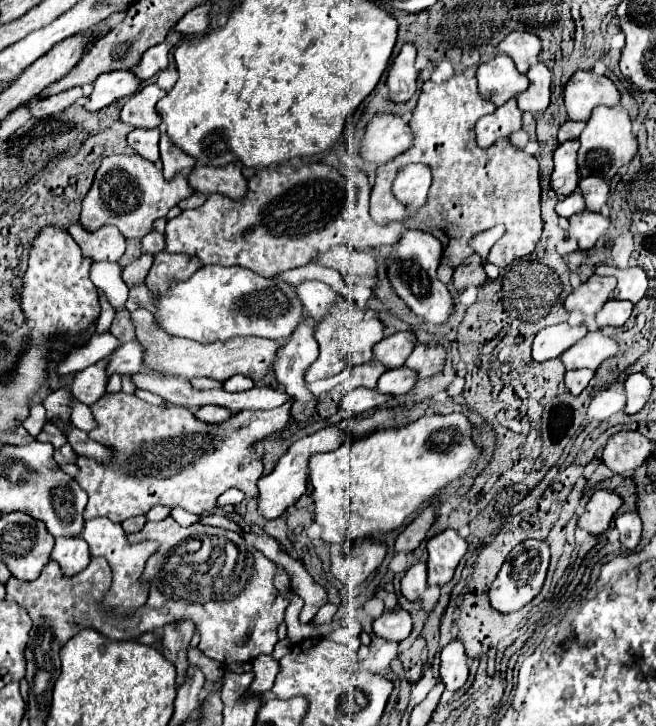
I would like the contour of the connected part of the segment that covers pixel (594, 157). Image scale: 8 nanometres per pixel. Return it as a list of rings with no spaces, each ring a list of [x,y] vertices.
[[[621,105],[595,107],[591,113],[591,119],[587,121],[587,127],[583,129],[583,133],[579,137],[579,143],[581,143],[581,147],[579,147],[579,155],[577,155],[577,165],[579,165],[581,177],[595,175],[595,177],[609,181],[637,153],[637,139],[631,133],[631,119]]]

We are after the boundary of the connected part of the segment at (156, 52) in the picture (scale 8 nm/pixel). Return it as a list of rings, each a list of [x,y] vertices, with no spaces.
[[[171,31],[171,33],[165,37],[165,41],[157,43],[155,47],[151,47],[151,49],[143,55],[141,63],[135,67],[135,71],[139,71],[139,79],[147,81],[147,79],[151,79],[153,75],[157,75],[159,71],[167,69],[167,65],[169,65],[169,53],[171,53],[171,49],[173,49],[181,39],[183,39],[183,33]]]

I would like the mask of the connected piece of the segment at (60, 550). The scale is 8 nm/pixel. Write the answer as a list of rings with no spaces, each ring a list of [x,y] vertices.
[[[59,537],[55,541],[51,559],[61,565],[63,573],[75,575],[75,573],[83,571],[91,561],[89,545],[83,537]]]

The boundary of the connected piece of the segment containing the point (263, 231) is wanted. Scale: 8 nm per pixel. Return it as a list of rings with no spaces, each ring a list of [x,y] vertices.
[[[289,163],[279,167],[267,167],[257,171],[249,181],[249,193],[241,201],[227,199],[223,195],[209,195],[199,209],[183,211],[179,217],[169,219],[165,227],[165,249],[167,253],[185,253],[197,257],[203,265],[243,265],[265,278],[274,278],[293,267],[307,265],[315,257],[323,255],[331,247],[347,245],[351,249],[375,249],[385,245],[395,245],[409,231],[405,221],[393,221],[389,225],[379,225],[369,215],[369,195],[363,205],[357,201],[357,189],[347,183],[337,167],[325,163],[311,163],[303,167],[293,167]]]

